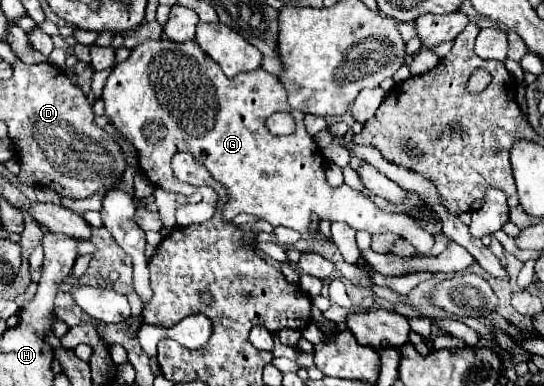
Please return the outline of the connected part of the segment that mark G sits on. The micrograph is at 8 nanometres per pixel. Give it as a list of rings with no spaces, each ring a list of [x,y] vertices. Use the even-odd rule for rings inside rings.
[[[166,37],[160,39],[146,39],[140,45],[136,45],[130,51],[130,57],[122,63],[118,63],[112,71],[112,75],[106,79],[102,101],[106,103],[106,115],[114,123],[114,127],[132,141],[132,145],[138,151],[138,163],[142,173],[156,185],[166,191],[182,193],[186,197],[196,193],[196,187],[188,187],[180,183],[170,167],[170,159],[178,151],[186,151],[194,155],[196,161],[200,161],[216,181],[224,183],[228,189],[228,203],[224,205],[224,219],[232,221],[236,215],[246,213],[254,215],[258,219],[268,221],[272,227],[290,227],[300,233],[306,241],[318,241],[318,243],[330,243],[330,239],[318,231],[310,229],[310,215],[318,215],[320,219],[328,221],[344,221],[352,229],[364,229],[368,233],[398,233],[406,241],[410,241],[418,253],[428,253],[434,245],[434,237],[420,229],[416,221],[410,215],[404,213],[386,213],[378,209],[364,193],[356,193],[354,189],[340,185],[332,187],[324,173],[324,159],[320,157],[318,147],[310,139],[308,131],[304,129],[304,113],[292,109],[286,101],[286,89],[280,85],[278,77],[266,73],[264,69],[240,73],[234,79],[228,79],[222,69],[218,67],[212,57],[208,57],[200,45],[196,45],[196,39],[176,43],[168,41]],[[286,109],[294,121],[296,131],[292,135],[272,135],[266,127],[266,119],[278,111]]]

